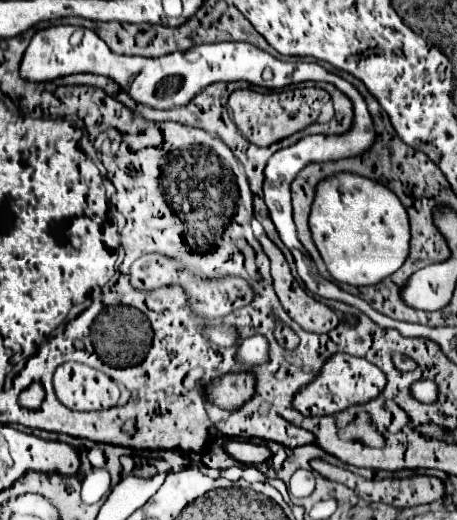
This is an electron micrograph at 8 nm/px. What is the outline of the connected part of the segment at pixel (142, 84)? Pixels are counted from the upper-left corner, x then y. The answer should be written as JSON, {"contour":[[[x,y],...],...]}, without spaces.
{"contour":[[[62,24],[38,30],[20,64],[20,76],[32,82],[48,82],[78,72],[102,74],[116,80],[124,90],[130,90],[130,96],[136,102],[146,104],[150,108],[168,110],[176,106],[186,106],[196,94],[200,94],[206,86],[214,82],[246,80],[254,86],[264,86],[262,70],[264,66],[270,64],[270,56],[248,42],[202,44],[186,52],[166,54],[162,58],[118,56],[106,46],[106,42],[94,30],[86,30],[82,42],[78,46],[72,46],[70,36],[74,34],[74,30],[76,30],[74,26],[62,26]]]}

